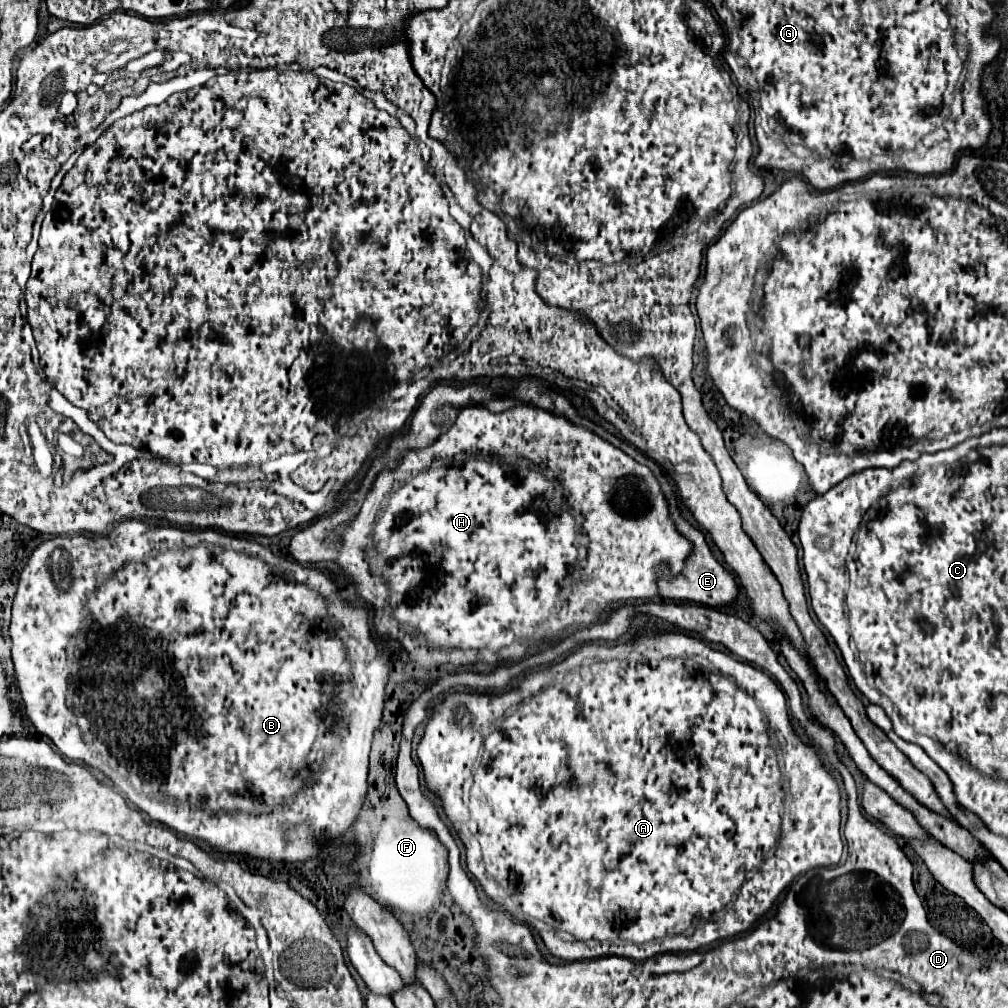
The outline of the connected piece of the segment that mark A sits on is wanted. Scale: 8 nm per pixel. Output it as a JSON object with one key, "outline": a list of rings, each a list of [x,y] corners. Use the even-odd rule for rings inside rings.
{"outline":[[[653,625],[641,627],[641,633],[627,643],[581,645],[565,661],[553,667],[529,671],[524,679],[508,690],[449,693],[433,709],[433,715],[427,721],[425,733],[417,745],[417,757],[423,767],[425,785],[441,799],[447,819],[453,823],[457,835],[465,843],[467,867],[479,879],[485,895],[499,903],[519,923],[533,927],[541,935],[549,953],[563,961],[585,961],[605,955],[645,961],[669,951],[697,951],[719,939],[735,937],[749,931],[773,907],[773,903],[795,877],[807,873],[813,867],[837,865],[843,851],[839,833],[841,793],[837,781],[823,767],[813,745],[805,743],[797,735],[787,713],[785,695],[775,681],[761,669],[711,649],[697,637],[671,631],[667,633]],[[779,745],[783,753],[783,775],[777,761],[776,749]],[[471,779],[473,785],[467,787],[467,797],[464,797],[463,783]],[[785,787],[793,795],[793,801],[789,803],[795,829],[781,835]],[[747,881],[751,883],[751,889],[743,889]]]}

